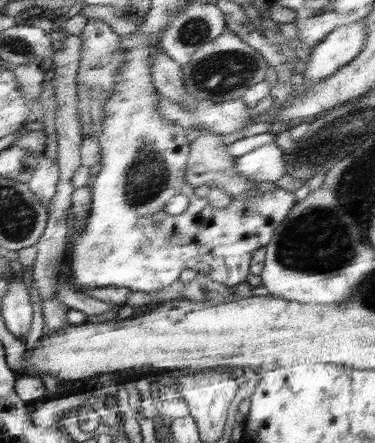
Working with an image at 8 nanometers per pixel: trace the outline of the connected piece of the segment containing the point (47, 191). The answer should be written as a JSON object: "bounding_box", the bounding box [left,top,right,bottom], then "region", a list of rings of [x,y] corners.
{"bounding_box":[26,152,60,208],"region":[[[44,152],[38,157],[38,165],[34,169],[32,178],[26,183],[37,199],[47,208],[56,194],[56,187],[60,178],[60,169],[56,160],[48,158]]]}

